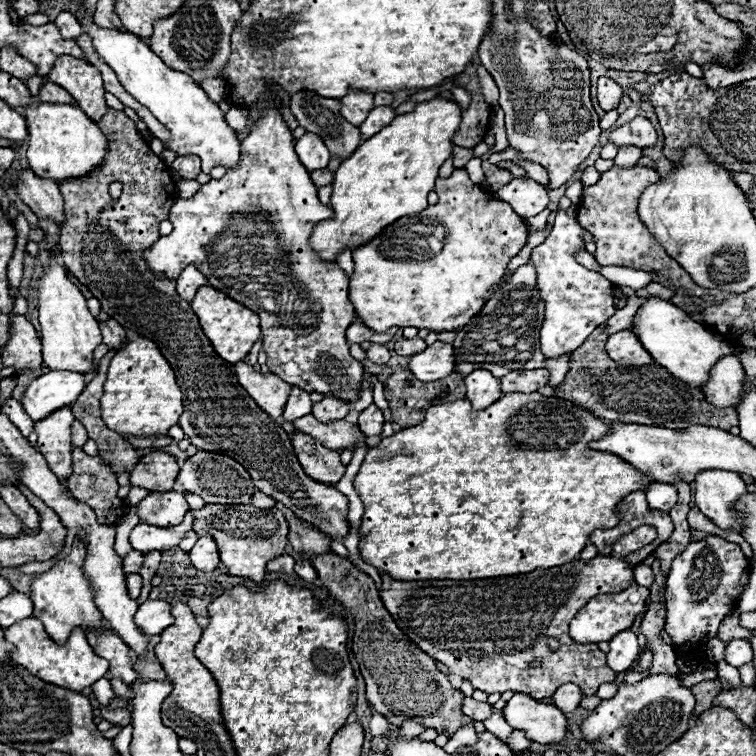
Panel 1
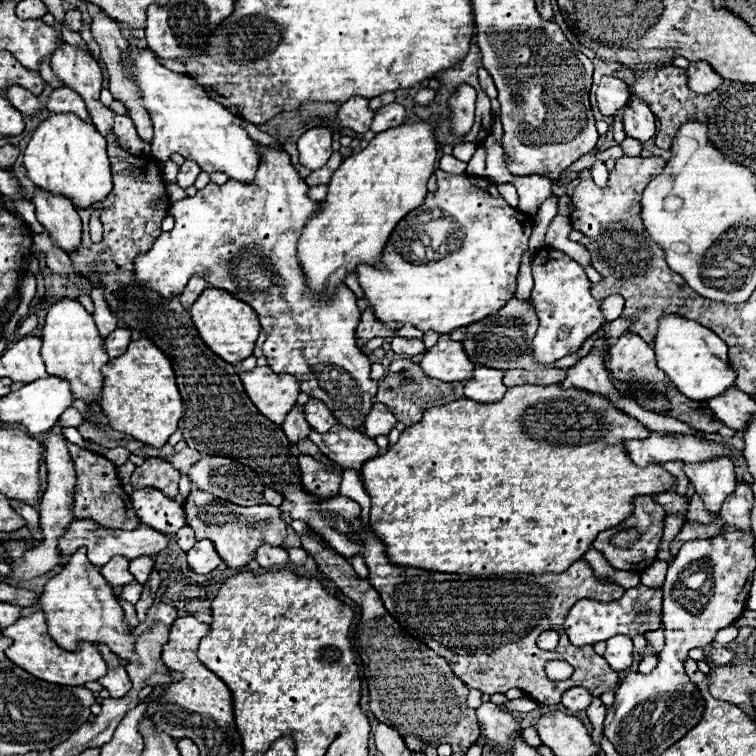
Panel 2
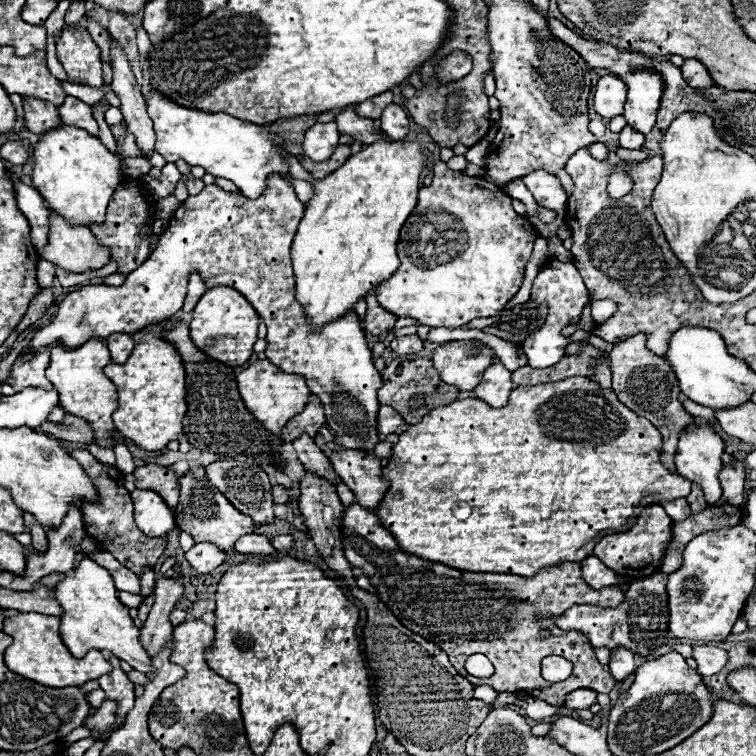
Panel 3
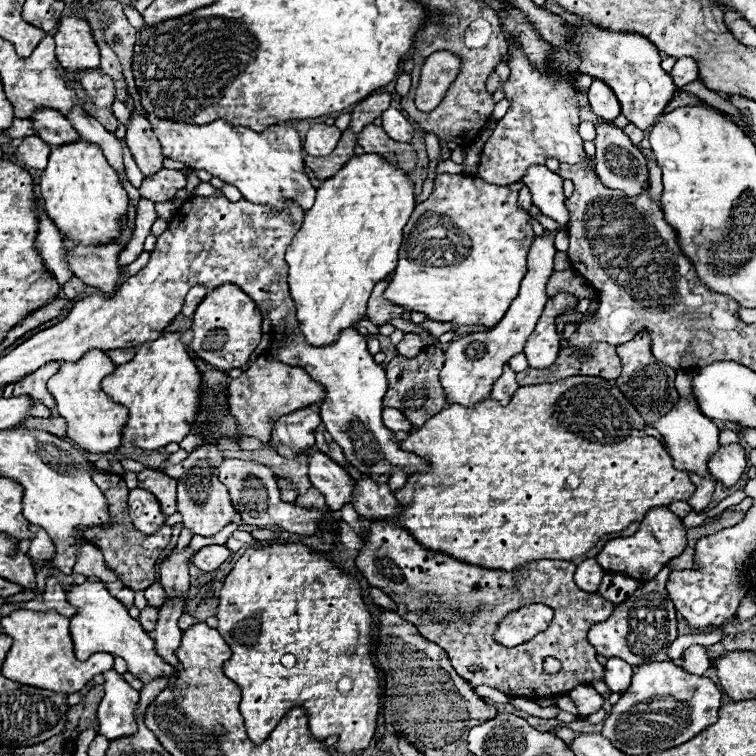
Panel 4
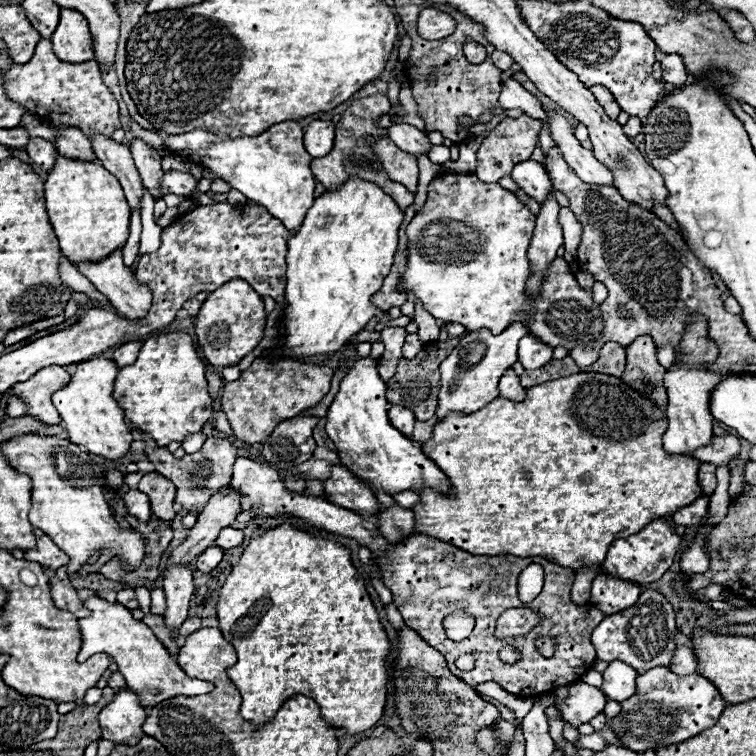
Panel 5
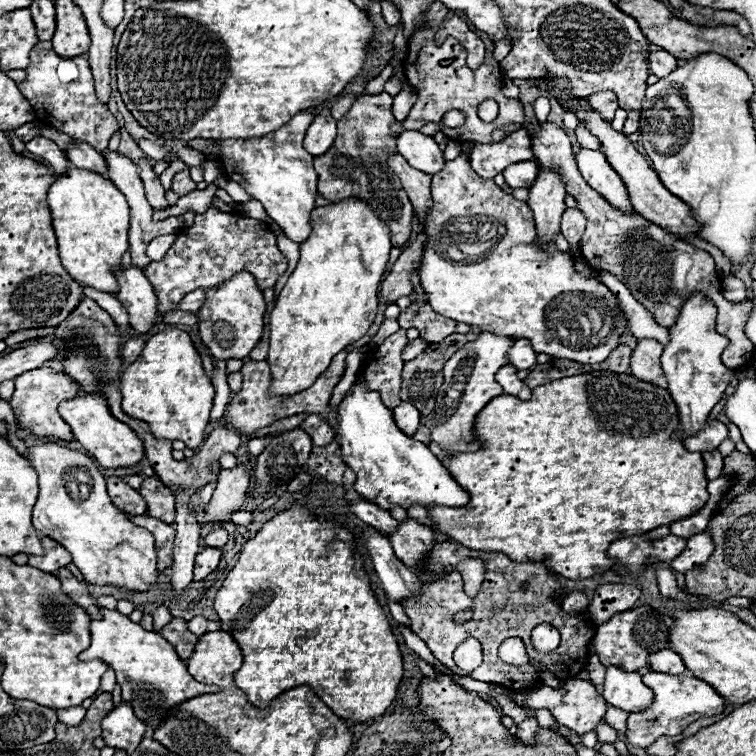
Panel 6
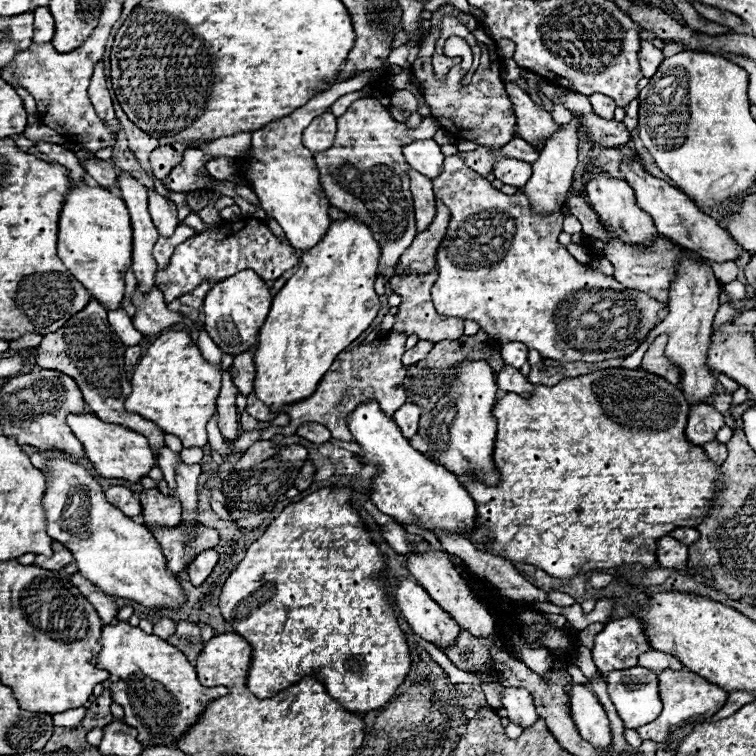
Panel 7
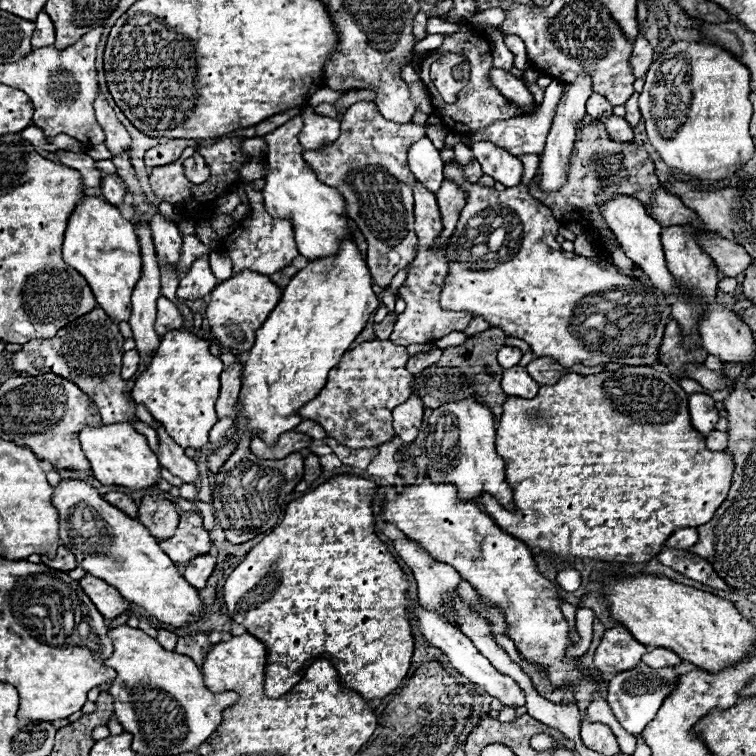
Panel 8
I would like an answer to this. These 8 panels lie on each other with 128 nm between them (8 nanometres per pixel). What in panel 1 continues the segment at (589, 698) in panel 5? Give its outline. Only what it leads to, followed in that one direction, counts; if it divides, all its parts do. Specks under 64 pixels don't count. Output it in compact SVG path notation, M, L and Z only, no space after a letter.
M566 682L566 684L562 684L556 690L556 694L552 696L552 700L554 700L554 706L558 706L562 712L572 712L572 710L576 710L580 706L582 696L584 694L582 694L582 690L576 684Z

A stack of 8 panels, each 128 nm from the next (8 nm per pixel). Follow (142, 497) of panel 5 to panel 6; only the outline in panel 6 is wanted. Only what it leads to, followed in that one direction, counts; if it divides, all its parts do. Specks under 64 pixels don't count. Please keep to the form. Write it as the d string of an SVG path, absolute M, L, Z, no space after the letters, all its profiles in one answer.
M110 476L106 480L106 484L108 484L108 494L110 494L112 502L122 512L126 512L130 516L142 516L142 514L146 514L146 502L144 502L144 498L134 488L130 488L120 478L114 478L114 476Z

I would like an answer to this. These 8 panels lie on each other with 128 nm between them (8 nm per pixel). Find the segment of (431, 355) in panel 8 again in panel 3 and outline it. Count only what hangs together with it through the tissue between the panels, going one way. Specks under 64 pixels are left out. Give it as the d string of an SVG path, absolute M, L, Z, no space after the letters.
M400 336L390 342L390 348L398 354L416 354L422 350L422 340L418 336Z

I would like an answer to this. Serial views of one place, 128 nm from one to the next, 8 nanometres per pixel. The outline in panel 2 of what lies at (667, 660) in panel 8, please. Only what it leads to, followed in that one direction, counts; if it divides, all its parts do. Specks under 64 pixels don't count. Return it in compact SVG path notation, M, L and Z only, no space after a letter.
M716 648L716 650L712 650L708 654L708 662L710 662L710 666L726 666L726 664L730 664L734 660L734 656L736 654L732 650L728 650L728 648Z

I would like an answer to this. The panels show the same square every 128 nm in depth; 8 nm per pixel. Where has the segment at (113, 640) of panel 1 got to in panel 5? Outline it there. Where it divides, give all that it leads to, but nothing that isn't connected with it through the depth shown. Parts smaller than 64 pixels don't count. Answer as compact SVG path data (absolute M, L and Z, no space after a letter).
M122 690L114 696L114 702L100 712L102 738L116 744L136 746L144 736L142 724L146 720L146 710L138 704L136 694Z

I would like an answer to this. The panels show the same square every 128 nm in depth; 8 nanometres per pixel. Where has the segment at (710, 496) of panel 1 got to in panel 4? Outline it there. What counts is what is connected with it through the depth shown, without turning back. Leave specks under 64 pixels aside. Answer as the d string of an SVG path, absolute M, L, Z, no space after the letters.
M692 394L688 398L678 398L672 410L664 418L660 418L660 422L656 422L656 430L662 434L664 446L678 470L708 474L706 462L718 450L718 426L700 412L698 402Z

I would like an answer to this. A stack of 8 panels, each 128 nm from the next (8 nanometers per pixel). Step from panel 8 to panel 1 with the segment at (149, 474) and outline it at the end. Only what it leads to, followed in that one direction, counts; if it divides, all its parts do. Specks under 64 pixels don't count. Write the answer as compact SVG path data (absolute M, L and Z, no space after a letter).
M50 256L50 266L38 280L38 320L42 326L42 360L50 370L68 370L90 374L94 372L94 348L102 344L96 318L86 308L82 292L66 278L56 256Z

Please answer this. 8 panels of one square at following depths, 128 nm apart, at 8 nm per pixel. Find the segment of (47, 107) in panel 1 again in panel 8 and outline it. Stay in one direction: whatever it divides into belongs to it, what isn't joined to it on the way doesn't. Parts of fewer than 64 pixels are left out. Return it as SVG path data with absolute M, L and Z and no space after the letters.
M84 196L84 200L80 200L80 204L76 206L76 210L72 212L72 216L68 220L62 254L64 254L64 262L68 266L76 268L88 280L88 284L90 284L94 296L96 296L98 306L118 324L128 322L128 318L130 318L130 296L132 296L136 282L142 276L142 256L140 256L140 244L138 244L134 224L130 224L126 218L122 218L122 214L116 206L106 204L104 200L100 200L96 196Z

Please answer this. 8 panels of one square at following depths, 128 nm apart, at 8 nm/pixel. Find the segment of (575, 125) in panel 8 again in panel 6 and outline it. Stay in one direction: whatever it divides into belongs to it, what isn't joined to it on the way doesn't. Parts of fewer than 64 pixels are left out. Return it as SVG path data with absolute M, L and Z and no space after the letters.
M540 166L536 182L530 186L528 206L534 214L536 232L542 242L550 242L560 234L560 218L566 210L564 206L566 188L560 172Z

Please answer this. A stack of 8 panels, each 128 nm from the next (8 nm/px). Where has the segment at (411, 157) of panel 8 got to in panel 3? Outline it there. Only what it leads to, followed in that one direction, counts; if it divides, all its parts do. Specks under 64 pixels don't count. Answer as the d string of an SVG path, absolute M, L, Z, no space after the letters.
M390 104L380 116L380 128L388 134L390 140L402 140L410 132L410 118L402 106Z

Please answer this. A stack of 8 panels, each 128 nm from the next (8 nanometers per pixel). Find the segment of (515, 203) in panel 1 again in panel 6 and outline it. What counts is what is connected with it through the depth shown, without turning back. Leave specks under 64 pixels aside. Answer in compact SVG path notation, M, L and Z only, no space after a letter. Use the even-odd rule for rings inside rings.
M534 160L516 162L516 164L510 164L508 168L504 168L502 174L510 188L530 188L538 176L538 164ZM566 210L562 214L560 232L570 242L570 248L576 248L578 246L582 234L584 234L584 228L586 228L586 216L580 210Z

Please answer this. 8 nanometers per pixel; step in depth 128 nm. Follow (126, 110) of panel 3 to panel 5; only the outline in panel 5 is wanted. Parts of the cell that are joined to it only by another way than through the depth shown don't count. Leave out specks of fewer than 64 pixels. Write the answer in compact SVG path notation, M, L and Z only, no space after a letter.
M134 140L134 144L130 146L132 150L132 156L134 156L134 162L136 162L136 168L142 176L142 182L144 186L148 188L148 192L152 194L154 200L160 200L160 180L162 180L162 168L160 168L160 160L162 156L154 150L150 150L142 140Z

